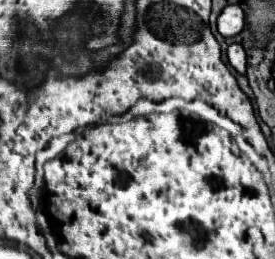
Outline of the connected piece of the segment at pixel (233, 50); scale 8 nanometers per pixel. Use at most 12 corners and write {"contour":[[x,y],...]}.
{"contour":[[241,44],[227,48],[229,64],[245,74],[245,50]]}

